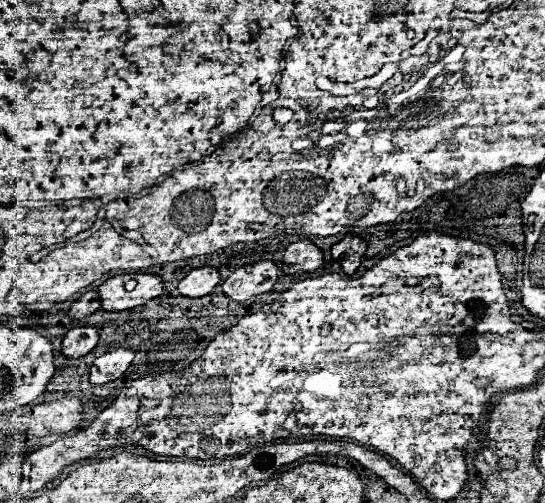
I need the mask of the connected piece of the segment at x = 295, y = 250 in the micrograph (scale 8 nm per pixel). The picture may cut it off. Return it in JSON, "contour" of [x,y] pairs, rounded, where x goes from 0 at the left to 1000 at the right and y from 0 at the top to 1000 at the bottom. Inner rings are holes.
{"contour":[[[552,475],[534,483],[519,507],[519,543],[549,543],[549,539],[578,539],[593,527],[589,495],[567,475]]]}

